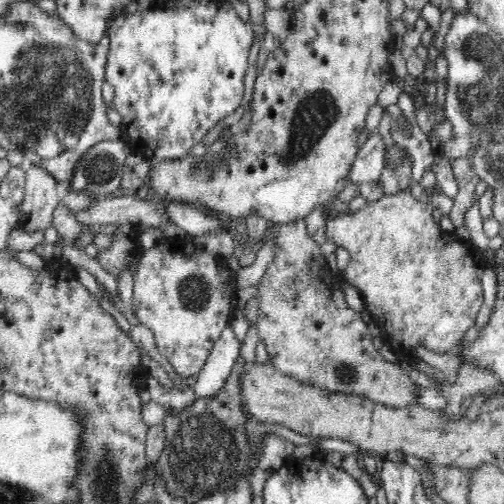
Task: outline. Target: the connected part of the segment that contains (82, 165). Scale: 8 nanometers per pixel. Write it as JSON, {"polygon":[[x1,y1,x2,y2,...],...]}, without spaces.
{"polygon":[[106,140,96,144,80,158,70,190,114,192,122,184,122,174,129,149,124,142]]}

